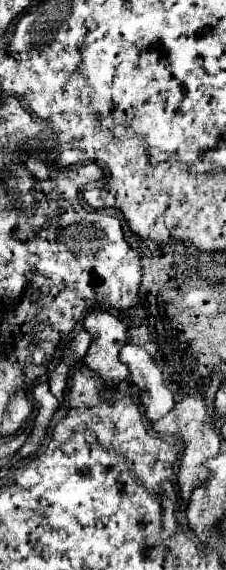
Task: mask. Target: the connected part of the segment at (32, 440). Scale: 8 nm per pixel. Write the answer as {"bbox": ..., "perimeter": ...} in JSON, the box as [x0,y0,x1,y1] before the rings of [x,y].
{"bbox":[18,384,58,458],"perimeter":[[[36,384],[34,390],[32,390],[32,396],[34,396],[34,402],[36,402],[38,410],[36,410],[32,434],[18,452],[20,458],[26,458],[26,456],[30,456],[38,450],[38,446],[42,444],[42,440],[46,436],[46,430],[48,430],[48,424],[50,424],[54,412],[58,410],[58,400],[52,396],[48,384]]]}

